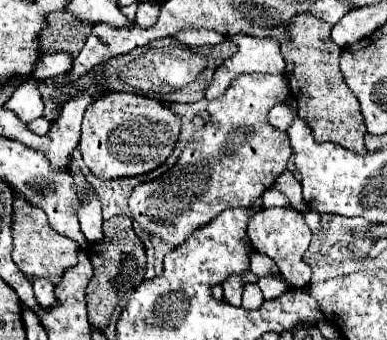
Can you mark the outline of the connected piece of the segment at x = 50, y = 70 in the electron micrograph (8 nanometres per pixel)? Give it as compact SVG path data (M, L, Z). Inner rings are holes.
M45 54L37 62L37 66L33 70L33 78L47 80L47 78L59 76L71 68L71 62L73 62L73 56L69 56L69 54Z

